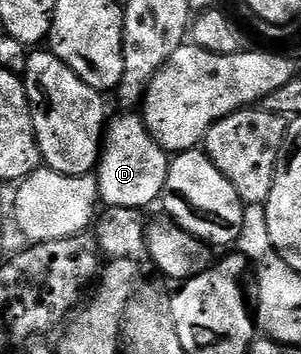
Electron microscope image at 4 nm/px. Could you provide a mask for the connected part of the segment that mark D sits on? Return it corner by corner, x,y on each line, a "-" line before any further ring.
122,114
126,115
119,119
111,118
104,132
104,142
96,168
98,193
106,207
146,209
149,203
157,204
165,192
171,156
166,147
154,138
141,114

